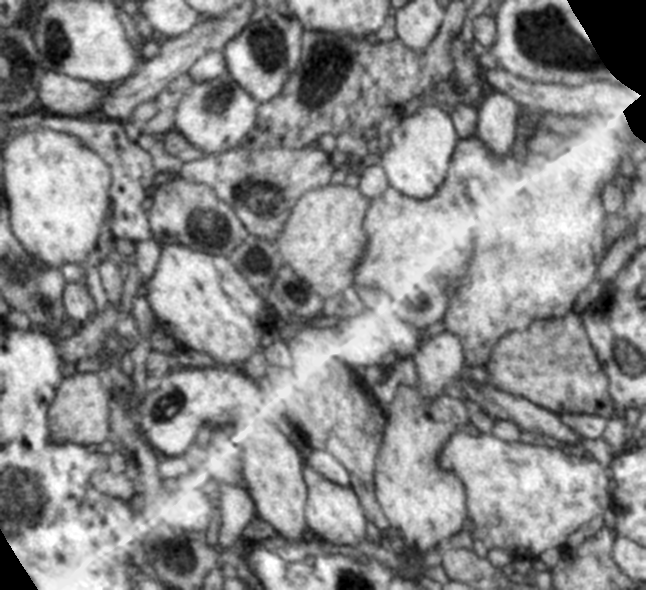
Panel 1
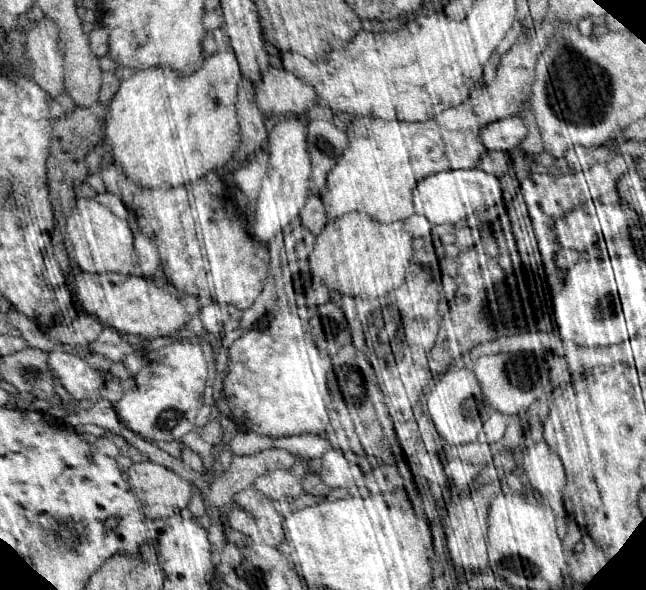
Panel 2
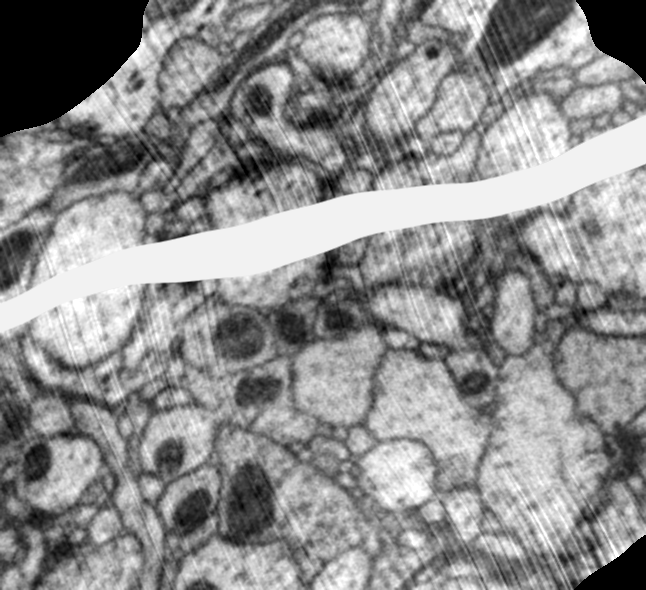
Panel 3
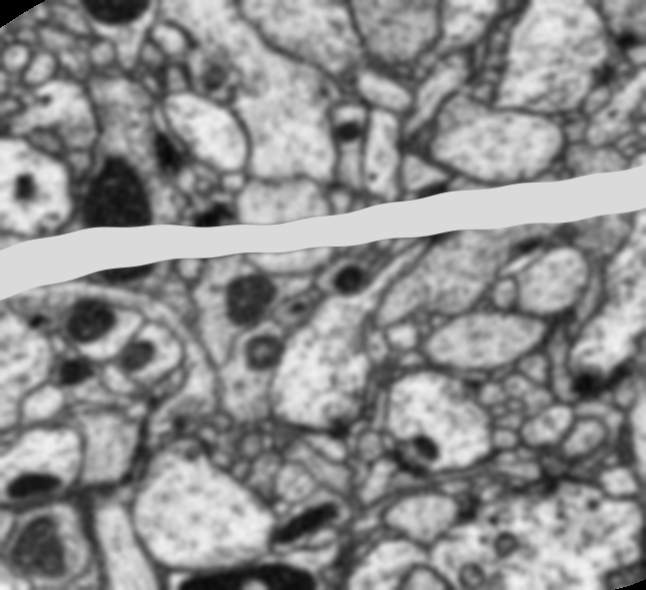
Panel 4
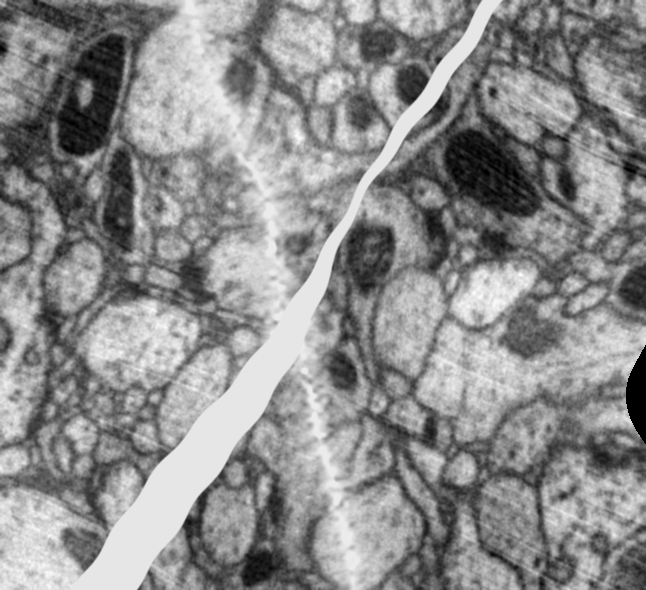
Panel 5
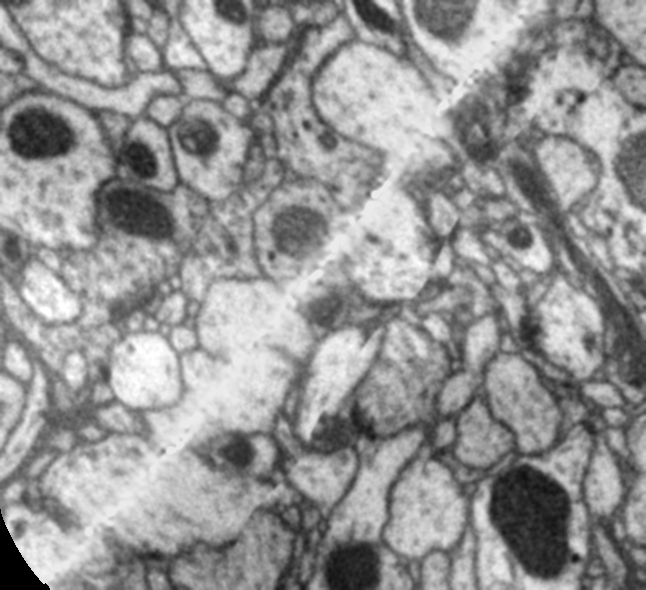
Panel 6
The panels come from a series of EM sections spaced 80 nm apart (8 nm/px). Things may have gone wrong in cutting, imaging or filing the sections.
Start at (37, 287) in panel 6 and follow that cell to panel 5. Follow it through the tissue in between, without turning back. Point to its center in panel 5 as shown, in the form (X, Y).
(591, 188)

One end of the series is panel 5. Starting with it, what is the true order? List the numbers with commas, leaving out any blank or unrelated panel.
5, 4, 2, 1, 3, 6

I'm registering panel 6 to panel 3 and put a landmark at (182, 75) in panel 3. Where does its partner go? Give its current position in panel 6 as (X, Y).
(560, 163)

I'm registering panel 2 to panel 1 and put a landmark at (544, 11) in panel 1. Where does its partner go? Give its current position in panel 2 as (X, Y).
(600, 92)

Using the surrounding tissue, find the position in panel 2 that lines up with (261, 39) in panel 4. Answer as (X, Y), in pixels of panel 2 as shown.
(428, 113)

